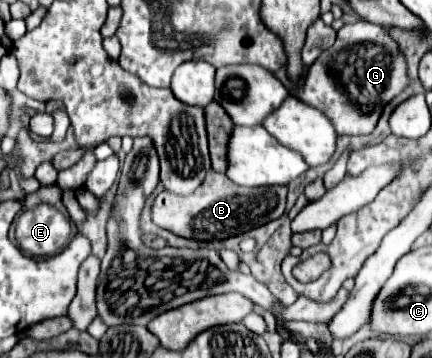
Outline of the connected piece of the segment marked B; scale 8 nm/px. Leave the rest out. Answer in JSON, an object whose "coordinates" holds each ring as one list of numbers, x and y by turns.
{"coordinates":[[210,170,202,182,202,186,186,196,176,198,176,194,160,192,152,204,152,222,164,230,170,230,176,236,192,238,200,242,226,240,230,236,244,234,254,228,256,222,266,224,284,214,286,208,286,188,284,186,264,186,264,188,242,188,230,182,228,176]]}

